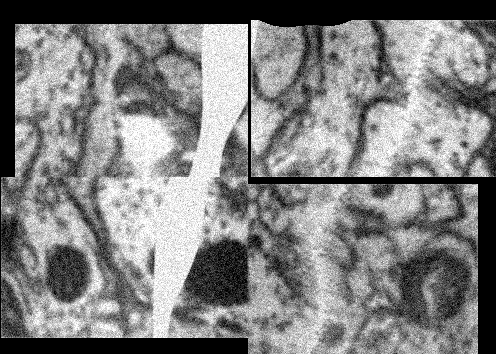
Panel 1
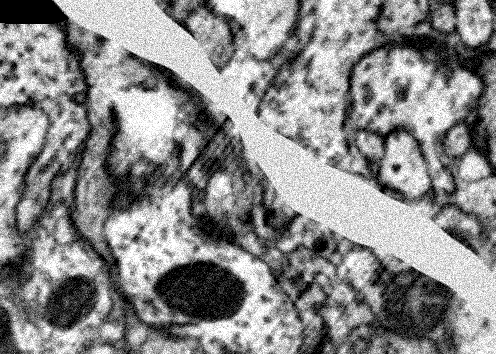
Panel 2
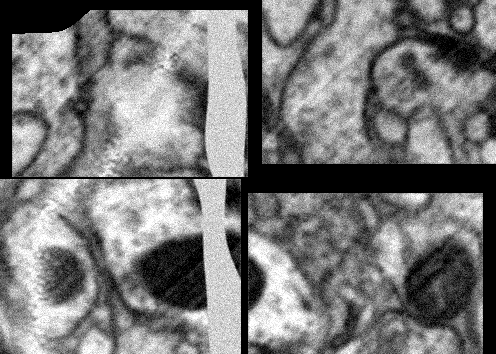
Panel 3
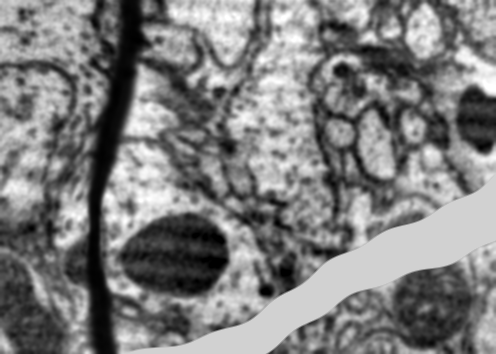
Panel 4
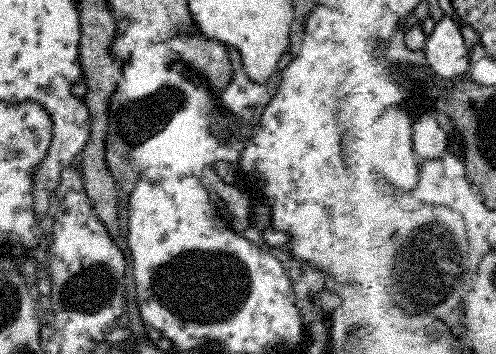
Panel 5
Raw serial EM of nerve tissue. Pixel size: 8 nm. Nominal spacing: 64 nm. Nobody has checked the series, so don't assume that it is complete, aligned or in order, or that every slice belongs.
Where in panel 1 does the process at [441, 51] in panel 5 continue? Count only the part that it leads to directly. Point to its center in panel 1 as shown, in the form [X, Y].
[469, 57]

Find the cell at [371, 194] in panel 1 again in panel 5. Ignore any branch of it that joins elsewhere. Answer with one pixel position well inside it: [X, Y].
[391, 140]

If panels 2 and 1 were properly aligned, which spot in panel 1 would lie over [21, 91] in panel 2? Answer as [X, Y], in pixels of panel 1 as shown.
[23, 102]

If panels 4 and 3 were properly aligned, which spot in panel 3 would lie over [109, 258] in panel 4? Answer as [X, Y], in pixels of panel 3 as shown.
[117, 274]

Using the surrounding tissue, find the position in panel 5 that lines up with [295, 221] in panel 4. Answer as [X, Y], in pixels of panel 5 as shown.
[319, 247]

